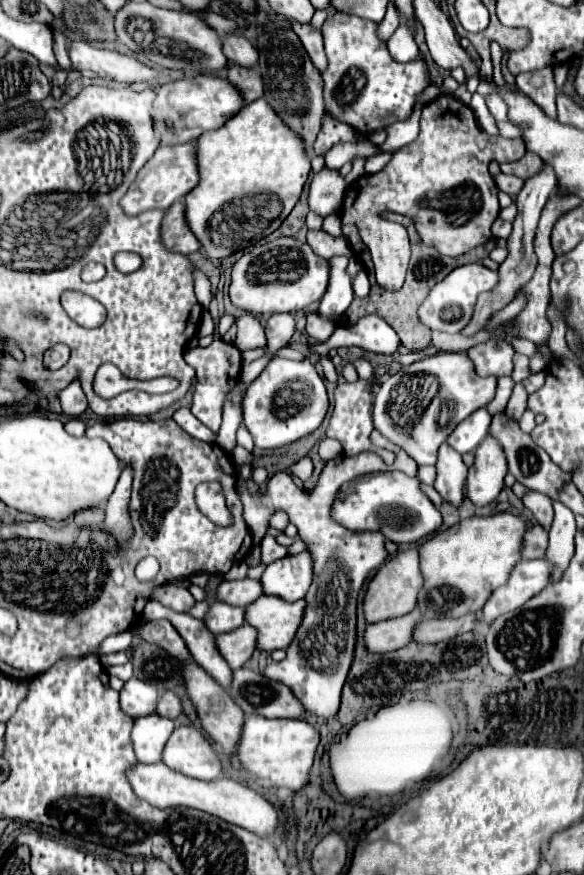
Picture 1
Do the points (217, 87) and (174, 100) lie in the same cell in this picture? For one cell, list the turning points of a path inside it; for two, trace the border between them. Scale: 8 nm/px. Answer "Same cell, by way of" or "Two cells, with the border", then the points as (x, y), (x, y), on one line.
Same cell, by way of (195, 100)

